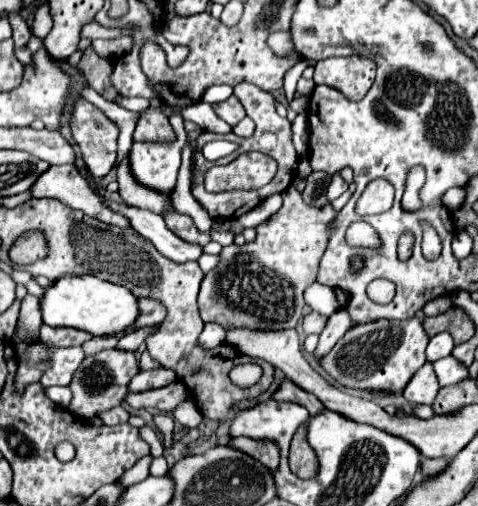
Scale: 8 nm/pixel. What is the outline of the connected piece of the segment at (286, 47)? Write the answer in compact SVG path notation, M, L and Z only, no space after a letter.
M273 32L269 36L269 46L277 56L289 56L293 52L293 44L291 44L289 32Z

